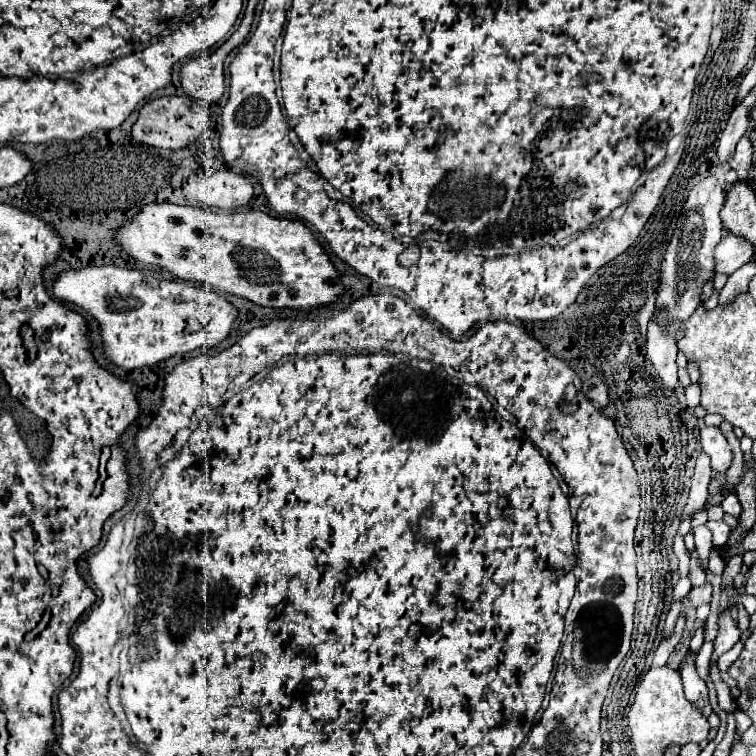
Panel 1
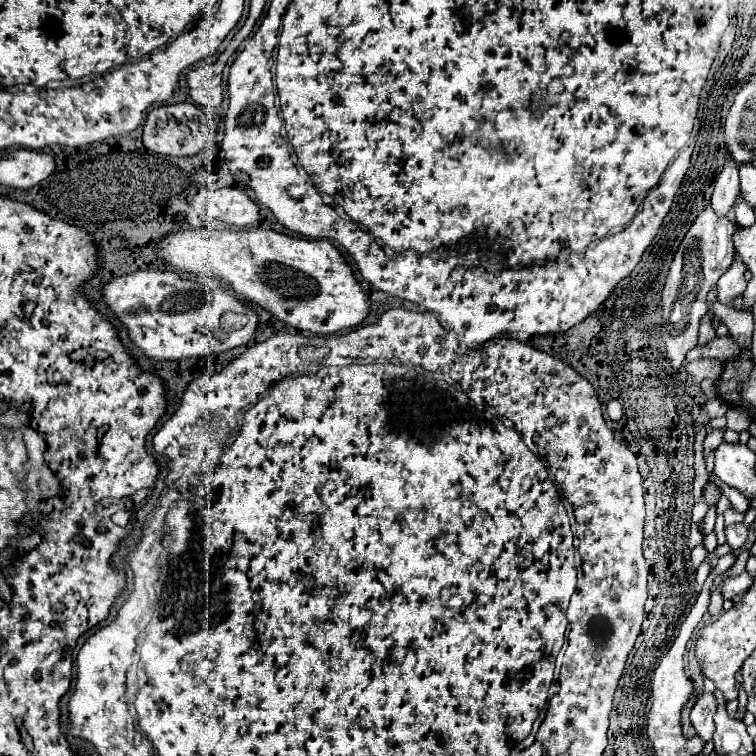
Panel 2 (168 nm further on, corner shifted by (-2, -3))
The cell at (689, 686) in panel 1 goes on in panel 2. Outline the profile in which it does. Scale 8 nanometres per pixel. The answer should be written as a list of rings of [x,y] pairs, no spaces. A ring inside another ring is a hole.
[[[704,694],[692,708],[690,712],[690,720],[692,720],[692,726],[696,728],[698,736],[704,740],[704,742],[710,742],[712,740],[712,734],[714,734],[714,714],[718,710],[718,702],[712,694]]]

